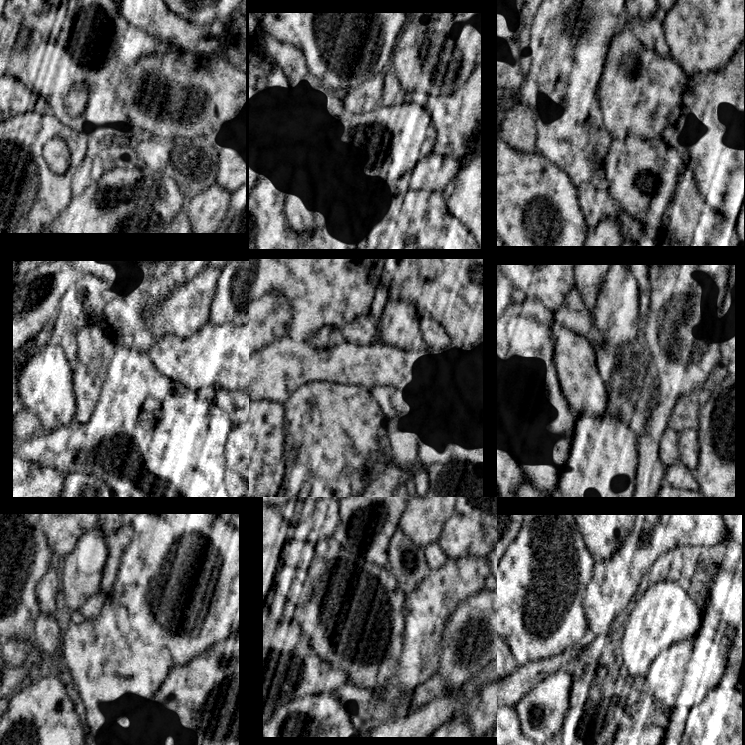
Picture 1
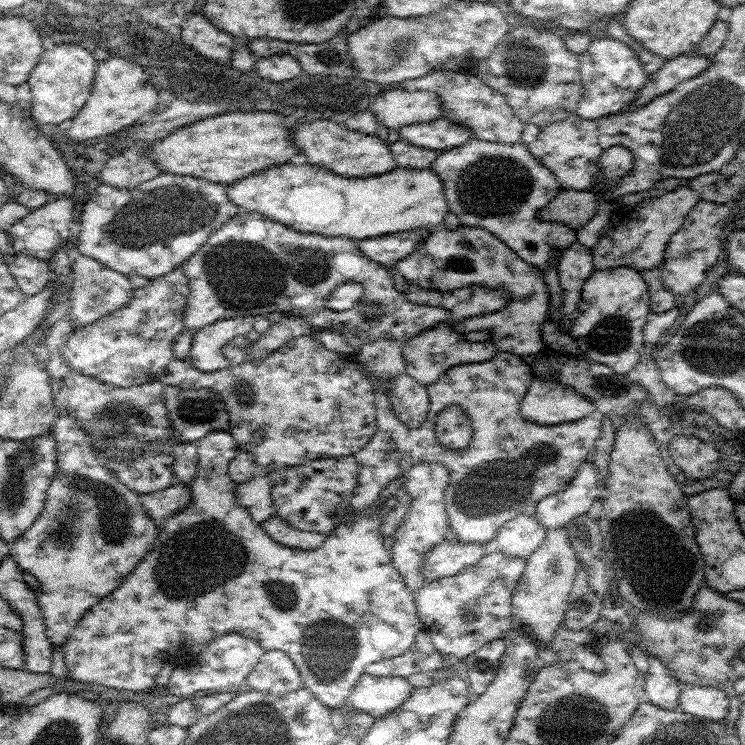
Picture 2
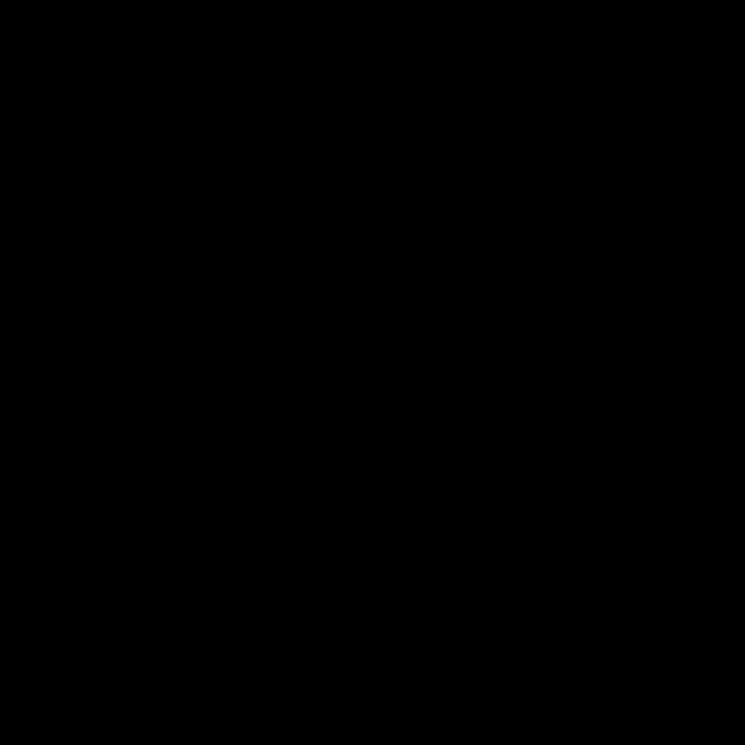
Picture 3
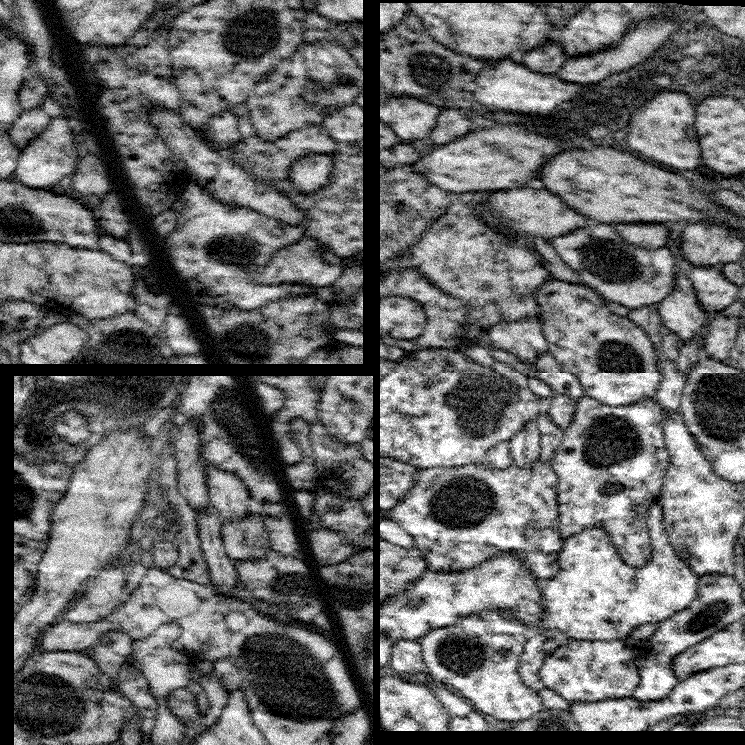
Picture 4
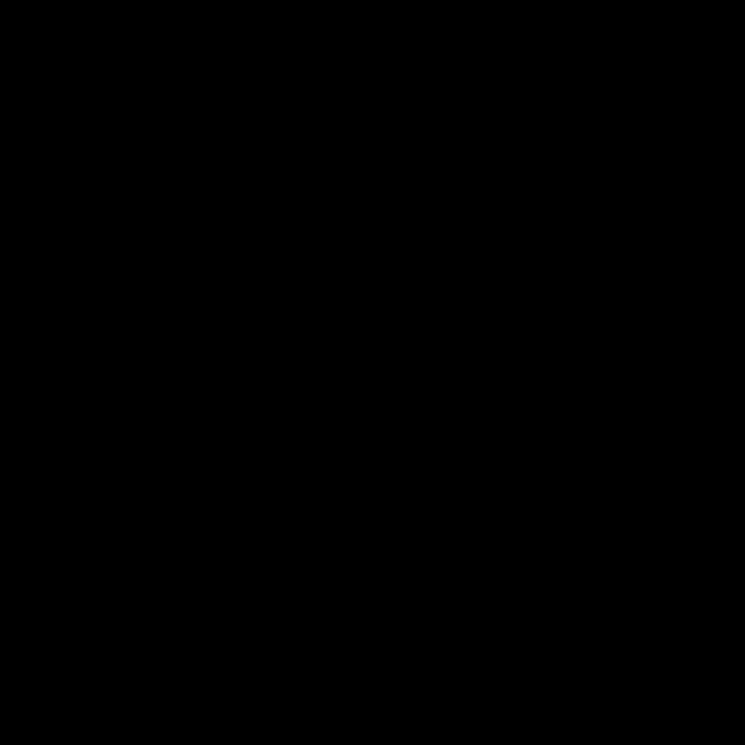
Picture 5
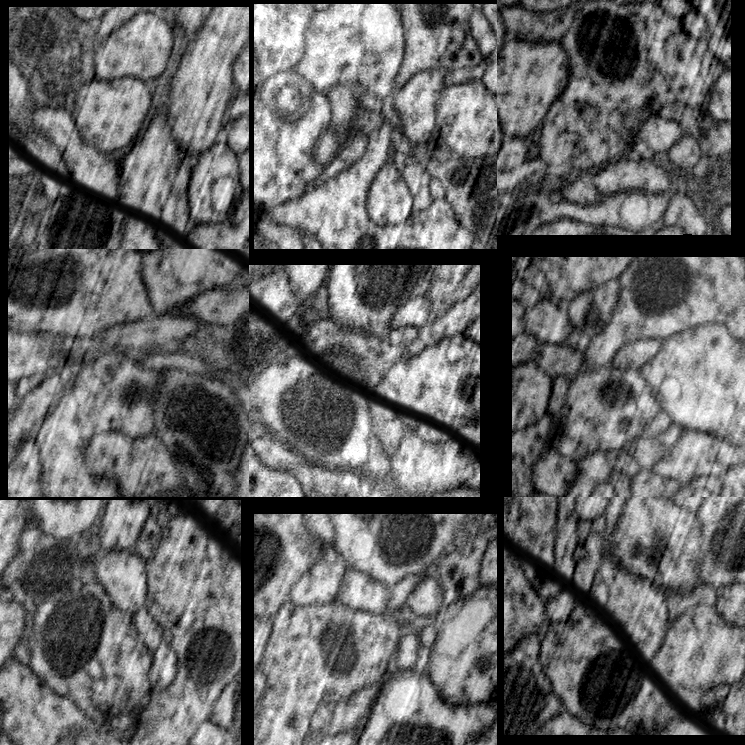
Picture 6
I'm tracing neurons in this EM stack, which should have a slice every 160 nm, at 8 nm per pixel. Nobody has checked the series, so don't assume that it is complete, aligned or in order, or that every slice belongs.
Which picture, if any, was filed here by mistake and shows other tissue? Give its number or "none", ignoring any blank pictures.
none

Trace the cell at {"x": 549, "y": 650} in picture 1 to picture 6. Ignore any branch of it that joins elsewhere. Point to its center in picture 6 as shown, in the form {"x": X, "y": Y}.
{"x": 528, "y": 395}

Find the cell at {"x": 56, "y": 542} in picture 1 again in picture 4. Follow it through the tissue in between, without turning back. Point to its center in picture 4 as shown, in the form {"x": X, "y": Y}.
{"x": 406, "y": 658}

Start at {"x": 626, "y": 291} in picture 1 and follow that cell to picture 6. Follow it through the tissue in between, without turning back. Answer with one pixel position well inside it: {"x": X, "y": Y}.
{"x": 125, "y": 516}

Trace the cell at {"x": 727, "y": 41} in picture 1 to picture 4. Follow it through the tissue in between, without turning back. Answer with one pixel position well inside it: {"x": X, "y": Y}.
{"x": 105, "y": 7}

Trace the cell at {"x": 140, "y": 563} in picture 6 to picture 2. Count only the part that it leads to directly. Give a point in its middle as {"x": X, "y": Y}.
{"x": 443, "y": 134}

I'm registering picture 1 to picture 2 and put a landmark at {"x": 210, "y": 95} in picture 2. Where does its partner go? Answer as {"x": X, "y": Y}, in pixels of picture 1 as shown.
{"x": 661, "y": 524}

